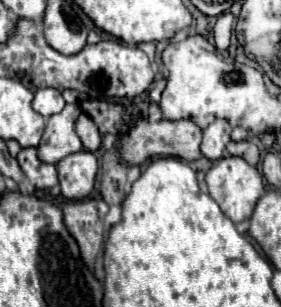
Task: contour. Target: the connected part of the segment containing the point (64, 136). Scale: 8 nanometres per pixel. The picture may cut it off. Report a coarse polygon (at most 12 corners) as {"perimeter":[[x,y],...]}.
{"perimeter":[[66,104],[48,120],[38,158],[56,164],[82,150],[74,122],[82,112]]}

